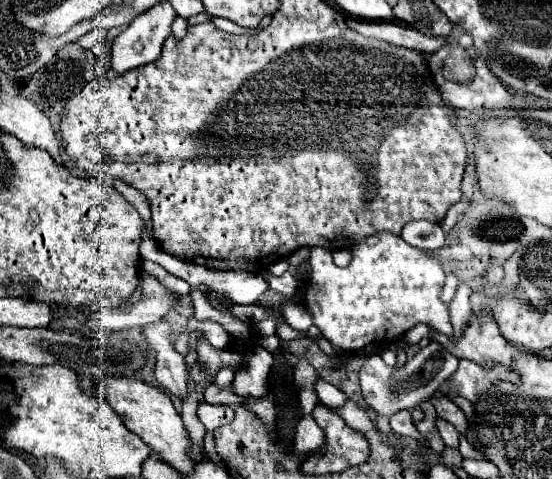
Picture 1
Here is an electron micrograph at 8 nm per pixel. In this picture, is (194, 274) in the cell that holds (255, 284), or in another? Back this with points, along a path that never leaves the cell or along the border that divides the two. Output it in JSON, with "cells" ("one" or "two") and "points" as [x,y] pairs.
{"cells":"one","points":[[223,286]]}

